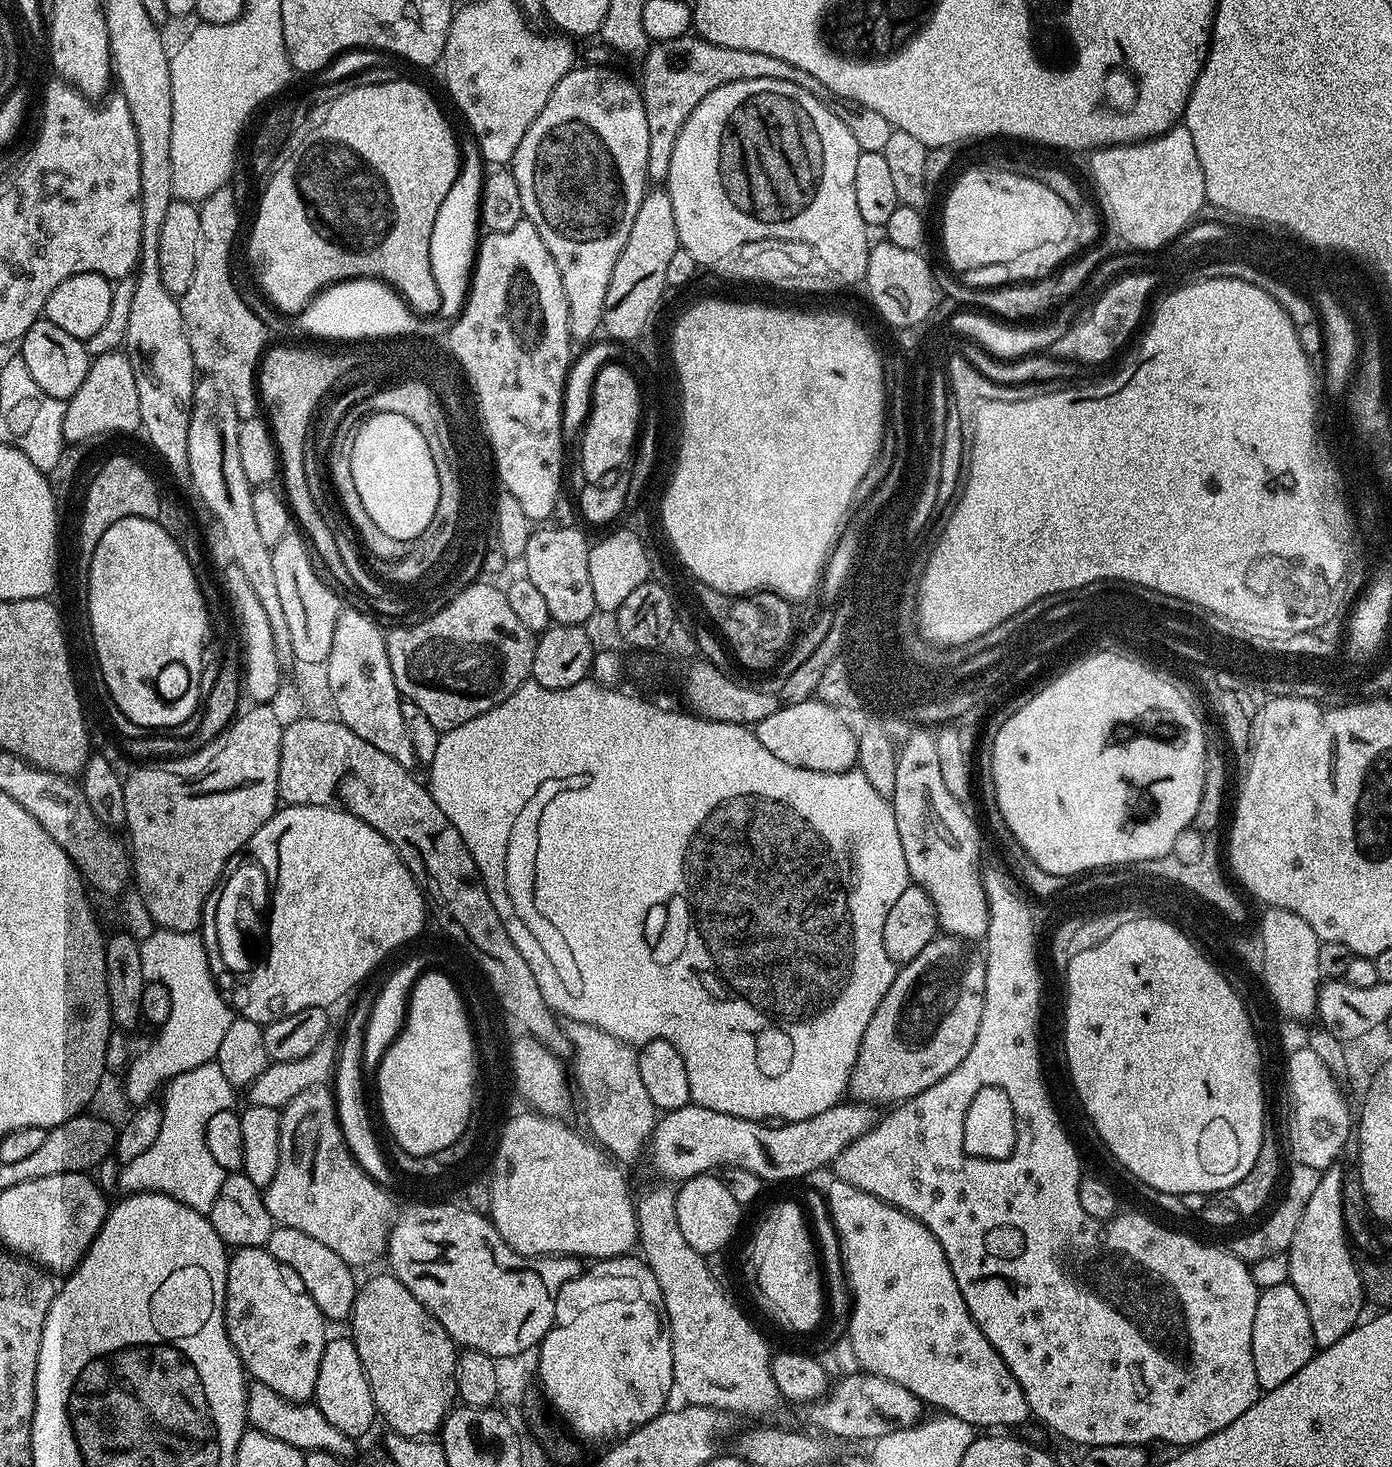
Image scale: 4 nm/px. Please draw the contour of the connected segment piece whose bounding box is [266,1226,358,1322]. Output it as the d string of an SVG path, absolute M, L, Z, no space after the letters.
M273 1227L266 1245L267 1250L274 1259L281 1264L290 1266L298 1278L302 1278L302 1286L314 1298L318 1310L324 1315L325 1321L347 1321L352 1314L354 1298L358 1291L358 1280L355 1280L353 1269L334 1250L328 1249L318 1238L310 1238L310 1234L302 1234L302 1230Z

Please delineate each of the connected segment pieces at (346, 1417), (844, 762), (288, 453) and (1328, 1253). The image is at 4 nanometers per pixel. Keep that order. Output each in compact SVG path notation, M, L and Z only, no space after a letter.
M344 1338L344 1340L329 1339L325 1343L322 1350L322 1362L318 1366L318 1382L316 1383L314 1403L318 1410L322 1410L322 1415L326 1418L326 1422L330 1422L330 1426L335 1426L338 1430L342 1430L342 1434L353 1438L366 1435L371 1430L372 1423L377 1423L378 1413L372 1397L372 1387L364 1373L362 1358L358 1358L356 1343L350 1338Z
M811 698L793 704L781 703L774 714L767 715L754 725L758 742L778 758L795 768L809 768L819 772L846 772L856 764L858 737L848 723L845 713L826 701Z
M269 347L258 365L258 396L262 401L263 411L264 408L268 411L266 420L271 427L272 438L276 442L278 476L281 481L284 479L282 495L295 523L296 520L300 523L299 531L306 537L327 579L337 589L345 588L346 591L355 593L357 586L350 578L350 570L346 570L342 557L338 555L338 542L334 542L334 529L323 520L316 499L310 492L304 457L304 447L309 431L313 427L317 409L320 408L331 388L340 383L340 379L336 376L336 356L327 351L324 353L311 352L308 348Z
M1340 1166L1325 1168L1320 1172L1320 1184L1310 1194L1310 1202L1306 1202L1306 1210L1302 1210L1294 1242L1290 1242L1287 1251L1288 1280L1306 1302L1317 1349L1334 1346L1362 1320L1360 1311L1366 1305L1366 1297L1348 1240L1350 1244L1350 1236L1344 1233L1344 1172Z

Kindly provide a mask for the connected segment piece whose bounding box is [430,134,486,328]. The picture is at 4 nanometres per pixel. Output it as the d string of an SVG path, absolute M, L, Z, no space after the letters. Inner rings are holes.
M461 135L458 147L462 161L460 173L454 178L454 186L450 186L450 194L446 194L446 202L442 202L438 210L438 218L434 218L434 234L430 234L430 266L434 270L434 282L438 282L438 294L442 294L438 320L446 328L455 322L468 299L470 277L478 251L476 228L480 218L480 187L484 185L486 175L486 165L480 156L476 137Z

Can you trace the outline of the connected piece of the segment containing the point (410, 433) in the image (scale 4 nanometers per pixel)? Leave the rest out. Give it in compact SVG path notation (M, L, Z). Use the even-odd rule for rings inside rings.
M388 412L372 414L357 427L350 470L354 474L354 486L358 486L362 506L366 506L366 514L374 518L374 526L378 526L382 534L390 534L390 538L405 542L411 542L415 536L423 537L431 519L434 518L435 507L438 506L439 480L434 458L430 454L430 446L418 425L402 414Z

